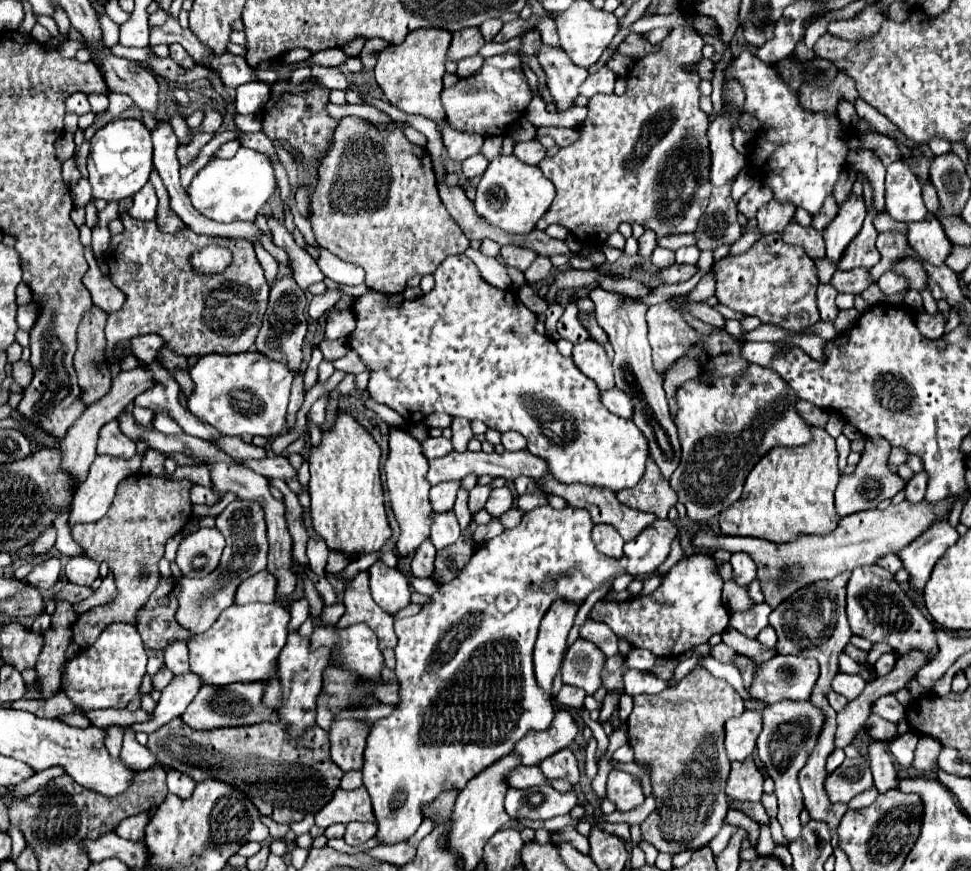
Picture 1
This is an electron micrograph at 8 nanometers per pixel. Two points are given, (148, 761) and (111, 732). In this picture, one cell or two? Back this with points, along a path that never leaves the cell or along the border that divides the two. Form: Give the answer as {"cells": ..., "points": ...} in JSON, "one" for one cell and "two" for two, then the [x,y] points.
{"cells":"two","points":[[120,758],[125,727]]}

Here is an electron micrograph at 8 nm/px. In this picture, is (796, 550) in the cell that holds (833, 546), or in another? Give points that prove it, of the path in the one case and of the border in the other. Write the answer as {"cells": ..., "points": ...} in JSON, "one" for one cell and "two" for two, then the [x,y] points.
{"cells":"one","points":[[814,546]]}

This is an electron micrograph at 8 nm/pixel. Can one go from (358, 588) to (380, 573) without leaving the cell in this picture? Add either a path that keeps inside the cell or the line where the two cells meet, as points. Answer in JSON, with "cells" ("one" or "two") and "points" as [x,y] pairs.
{"cells":"two","points":[[368,571],[370,575],[370,594],[372,594],[374,602],[377,603],[377,605],[381,607],[383,611],[386,611],[389,615],[392,616]]}

